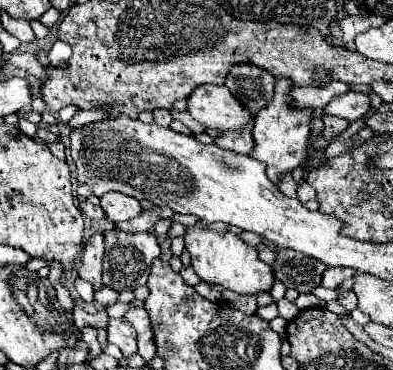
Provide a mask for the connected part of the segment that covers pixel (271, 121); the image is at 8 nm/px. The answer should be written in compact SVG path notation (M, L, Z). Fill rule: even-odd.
M276 78L274 100L256 114L256 124L254 124L254 132L252 132L254 150L250 152L250 156L266 164L266 174L274 184L278 184L286 172L292 172L302 164L302 160L306 156L306 148L308 148L312 110L290 108L290 104L288 104L290 88L292 88L292 82L288 82L288 78Z

